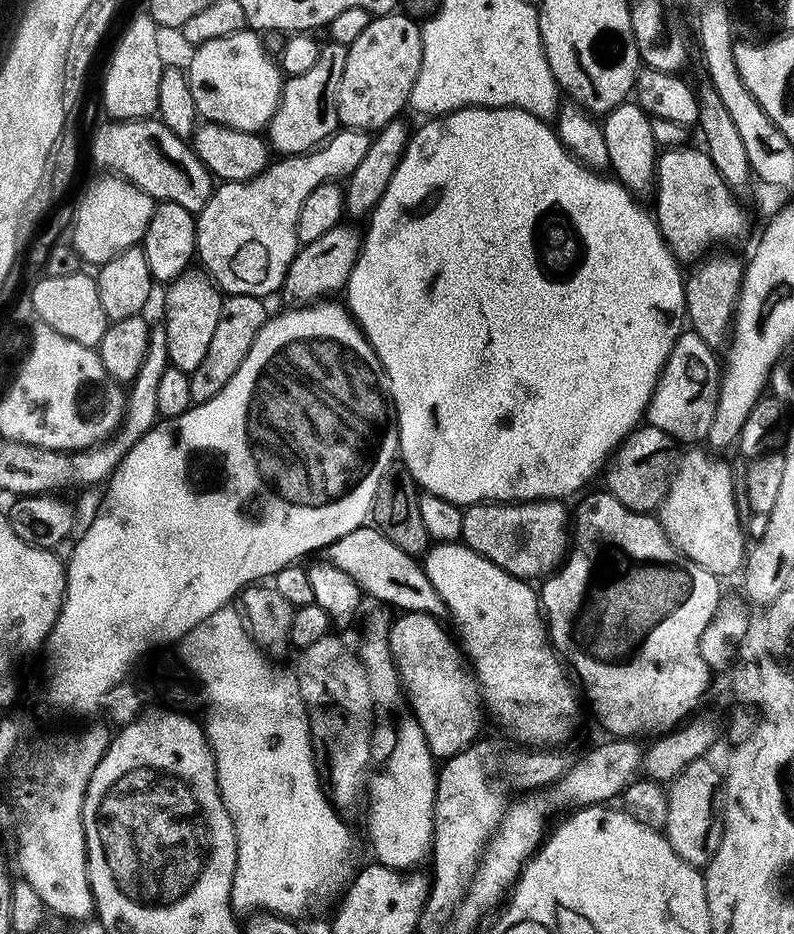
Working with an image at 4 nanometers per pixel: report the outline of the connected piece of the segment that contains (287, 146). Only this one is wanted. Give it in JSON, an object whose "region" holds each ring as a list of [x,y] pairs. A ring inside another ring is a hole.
{"region":[[[328,42],[321,47],[318,62],[301,76],[289,76],[280,89],[280,104],[266,129],[266,139],[273,153],[281,157],[301,156],[320,147],[333,132],[337,131],[338,86],[342,82],[342,70],[346,70],[348,45]]]}

